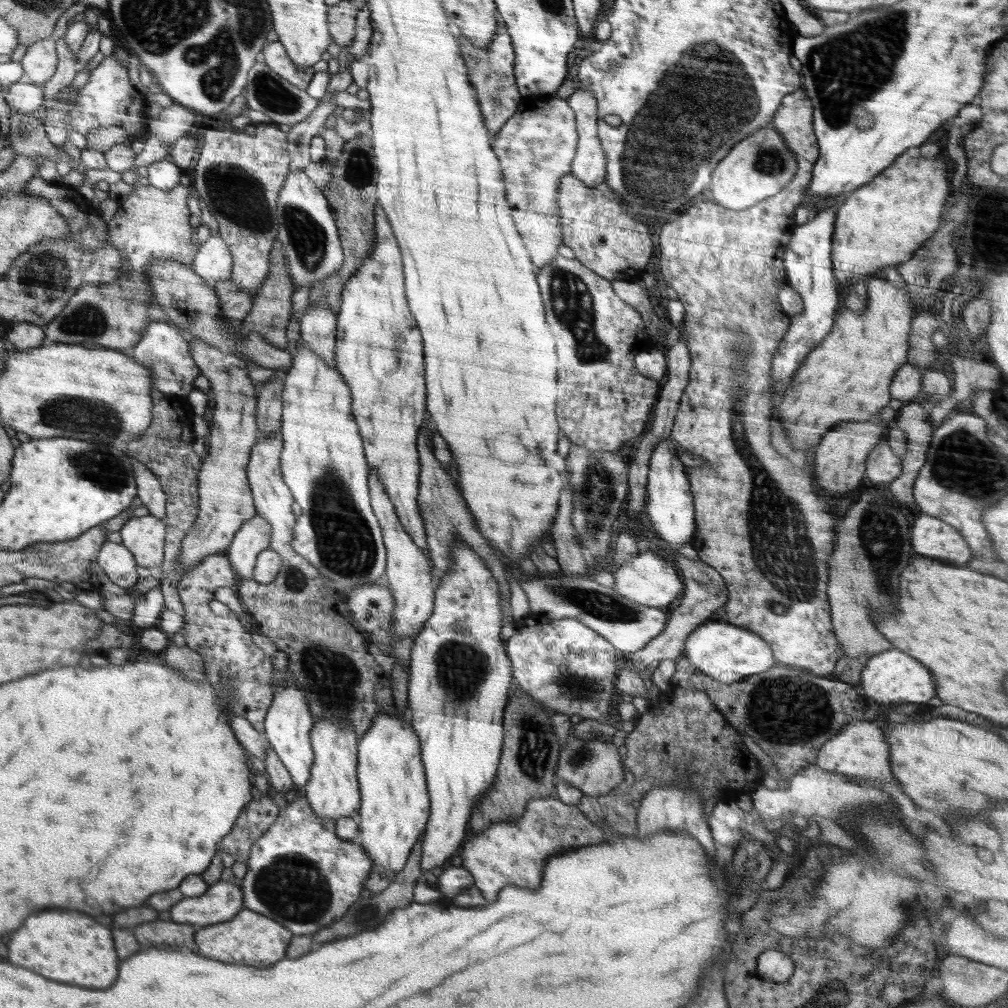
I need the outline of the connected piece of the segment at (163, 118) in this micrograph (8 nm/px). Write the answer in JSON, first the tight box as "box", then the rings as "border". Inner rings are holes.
{"box":[147,102,196,145],"border":[[[176,102],[164,107],[158,118],[150,120],[147,124],[148,138],[158,138],[158,140],[172,145],[180,137],[184,137],[194,126],[194,120],[196,120],[194,112]]]}

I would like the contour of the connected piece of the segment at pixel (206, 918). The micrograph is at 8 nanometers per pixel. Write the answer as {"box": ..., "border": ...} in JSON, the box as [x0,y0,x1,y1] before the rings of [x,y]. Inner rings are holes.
{"box":[170,881,242,926],"border":[[[218,881],[214,886],[206,889],[206,892],[198,898],[184,898],[172,906],[170,916],[174,922],[186,922],[186,924],[198,924],[198,926],[208,926],[208,924],[218,924],[234,918],[242,910],[242,886],[238,886],[239,881]],[[182,910],[184,918],[202,918],[202,920],[182,920]]]}

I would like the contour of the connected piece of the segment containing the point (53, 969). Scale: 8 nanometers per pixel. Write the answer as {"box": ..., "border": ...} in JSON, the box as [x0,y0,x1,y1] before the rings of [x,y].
{"box":[8,910,118,990],"border":[[[50,910],[30,916],[30,922],[12,934],[8,950],[8,960],[16,966],[38,970],[38,974],[66,984],[104,990],[112,986],[118,976],[118,958],[110,930],[74,910]]]}

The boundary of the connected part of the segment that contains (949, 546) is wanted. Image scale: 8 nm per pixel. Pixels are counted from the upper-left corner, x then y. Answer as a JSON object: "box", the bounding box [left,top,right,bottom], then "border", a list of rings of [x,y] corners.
{"box":[912,513,974,564],"border":[[[924,513],[912,528],[912,546],[922,556],[944,558],[954,564],[966,564],[974,557],[964,537],[953,526]]]}

